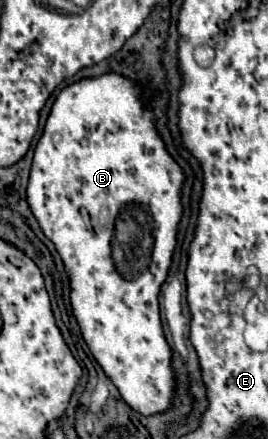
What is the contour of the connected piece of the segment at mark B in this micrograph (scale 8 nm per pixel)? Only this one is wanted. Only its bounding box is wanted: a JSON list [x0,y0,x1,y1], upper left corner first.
[27,73,183,415]

